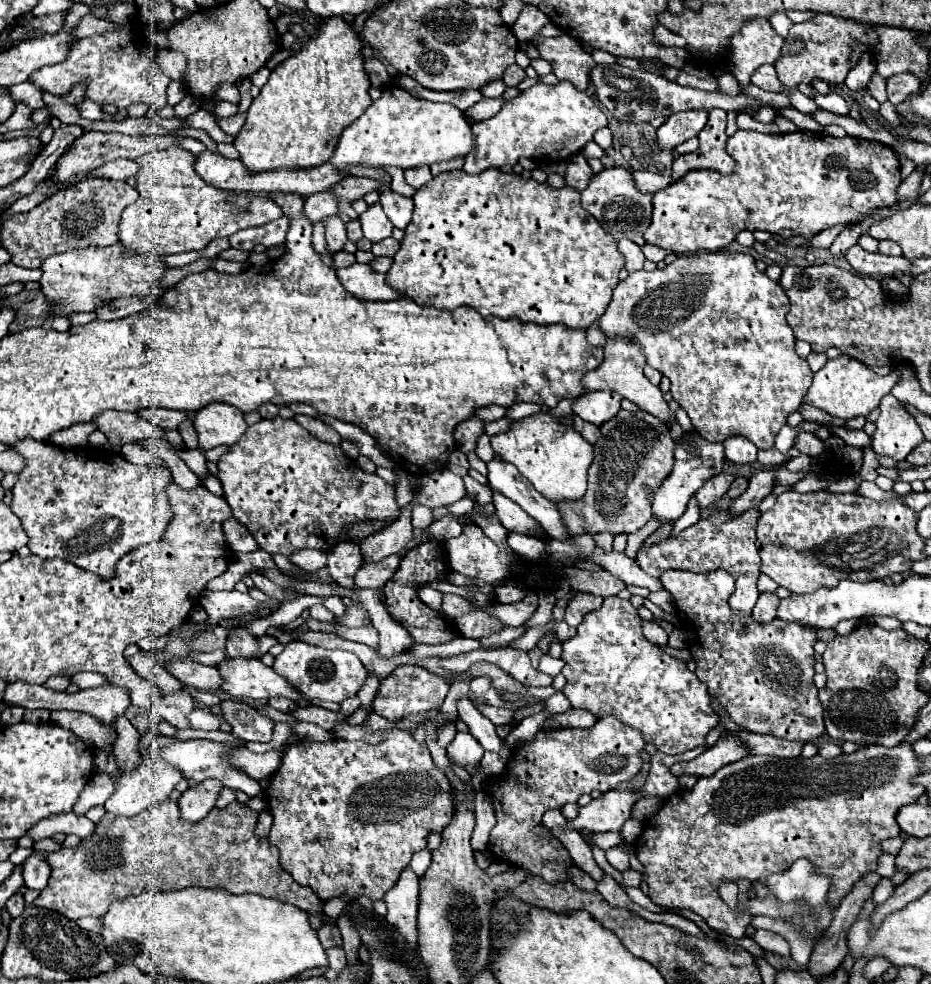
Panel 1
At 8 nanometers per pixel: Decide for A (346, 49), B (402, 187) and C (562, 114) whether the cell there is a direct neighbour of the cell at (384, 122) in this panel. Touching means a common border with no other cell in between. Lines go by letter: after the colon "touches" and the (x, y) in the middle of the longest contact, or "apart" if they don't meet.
A: touches (345, 128)
B: touches (393, 166)
C: touches (473, 139)

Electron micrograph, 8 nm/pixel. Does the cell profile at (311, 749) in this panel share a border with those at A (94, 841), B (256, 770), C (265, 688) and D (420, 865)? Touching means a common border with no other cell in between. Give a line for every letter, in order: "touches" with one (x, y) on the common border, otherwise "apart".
A: touches (290, 873)
B: touches (279, 764)
C: apart
D: touches (414, 853)

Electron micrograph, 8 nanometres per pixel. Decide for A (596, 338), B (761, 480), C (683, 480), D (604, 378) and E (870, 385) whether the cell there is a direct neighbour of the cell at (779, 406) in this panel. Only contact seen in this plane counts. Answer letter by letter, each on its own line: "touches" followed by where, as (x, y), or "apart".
A: touches (601, 329)
B: apart
C: touches (705, 437)
D: touches (634, 340)
E: touches (809, 387)

